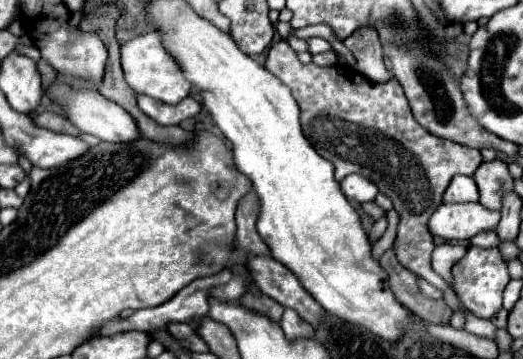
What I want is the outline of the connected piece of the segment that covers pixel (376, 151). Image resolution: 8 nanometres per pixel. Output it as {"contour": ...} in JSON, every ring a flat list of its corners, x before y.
{"contour":[[277,41,271,45,265,67,277,79,289,85,295,101,301,107,305,137,311,141,321,157,335,165,337,181,351,173,359,173,371,179,379,187,379,191,393,201,393,207,399,213,395,253,403,267,421,275,431,285,443,291,443,301,453,311,461,311,465,315,467,333,495,339,495,325,487,319,471,315,453,293,453,289,447,285,447,281,431,269,431,253,435,249,435,243,425,227,429,215,443,203,443,193,453,175,473,175,475,169,483,163,481,153,477,149,435,137,425,131,413,119,409,101,405,99,405,93,395,79,389,83,373,83,347,65,301,65,295,51,285,41]]}

